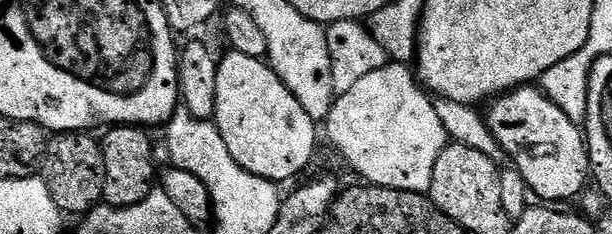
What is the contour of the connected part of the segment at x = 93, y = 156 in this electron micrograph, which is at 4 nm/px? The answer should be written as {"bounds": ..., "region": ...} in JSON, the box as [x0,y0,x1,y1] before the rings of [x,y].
{"bounds":[40,132,104,214],"region":[[[63,132],[50,140],[40,176],[48,186],[48,194],[52,194],[52,202],[64,214],[88,214],[103,203],[104,154],[101,143],[92,137],[90,132]]]}

